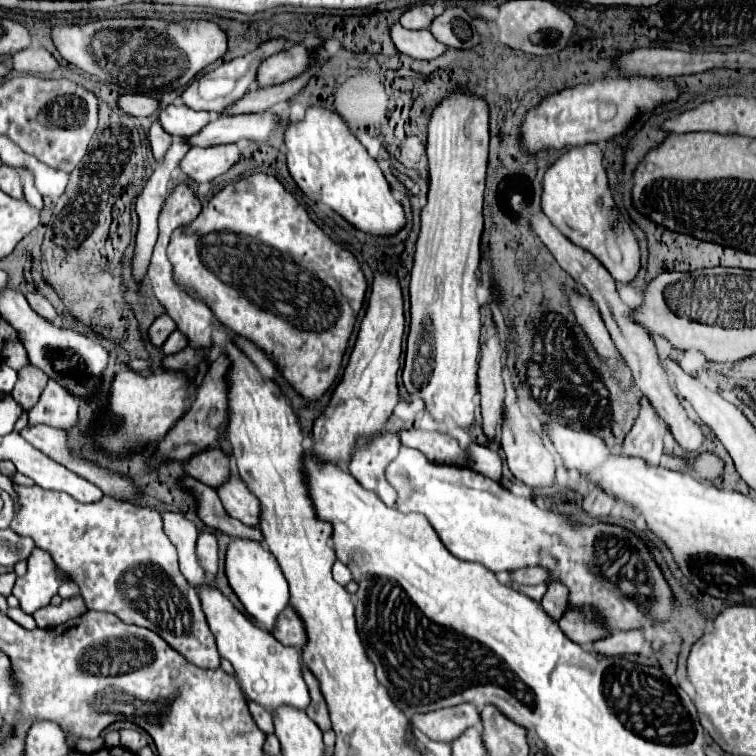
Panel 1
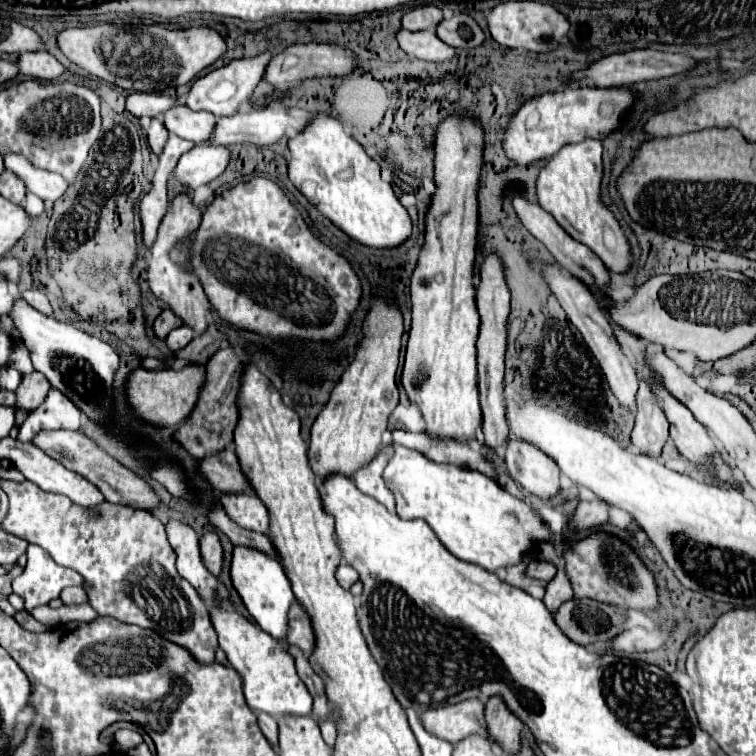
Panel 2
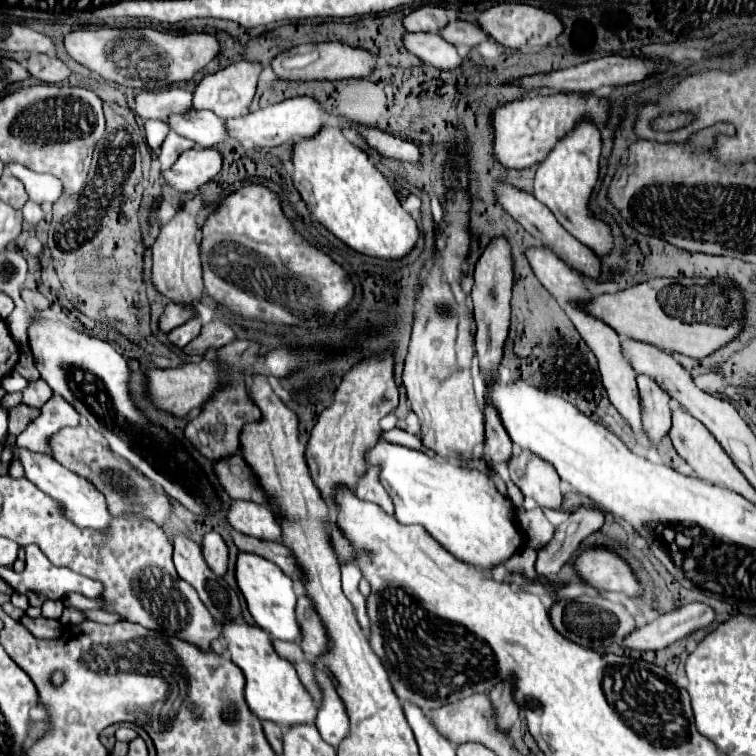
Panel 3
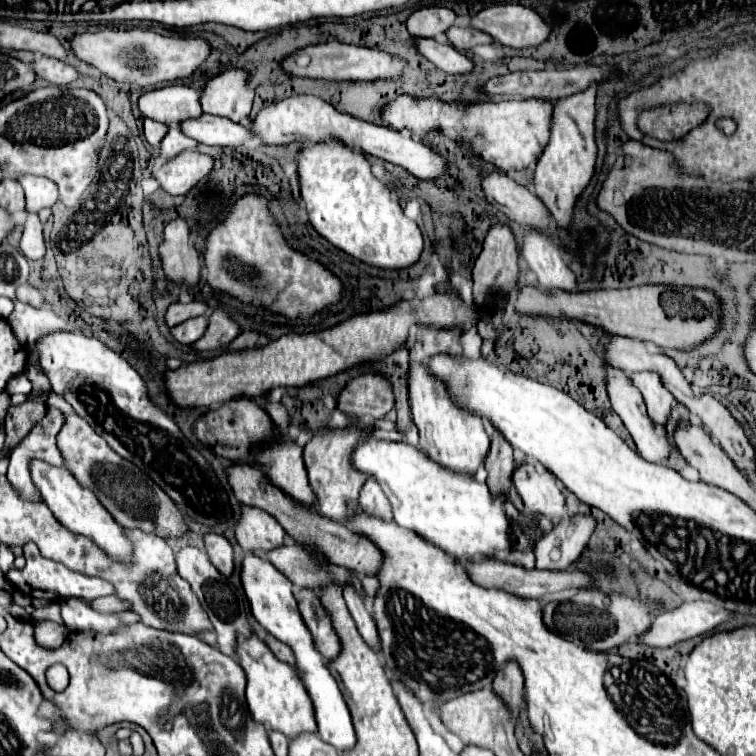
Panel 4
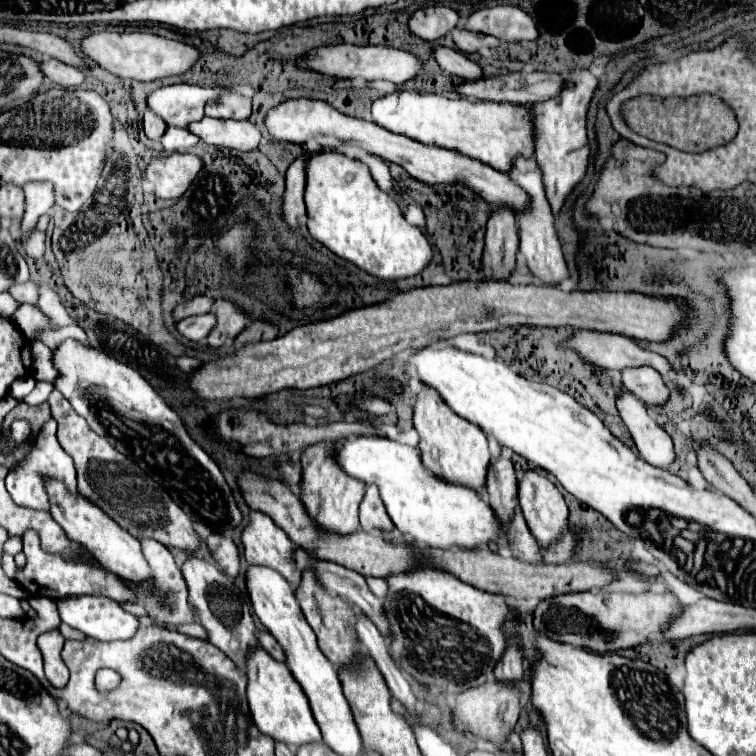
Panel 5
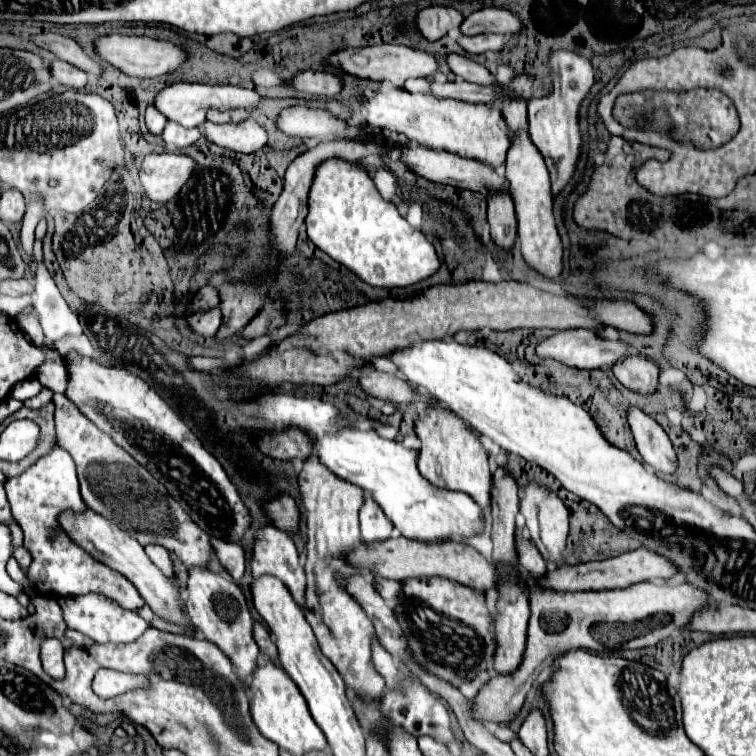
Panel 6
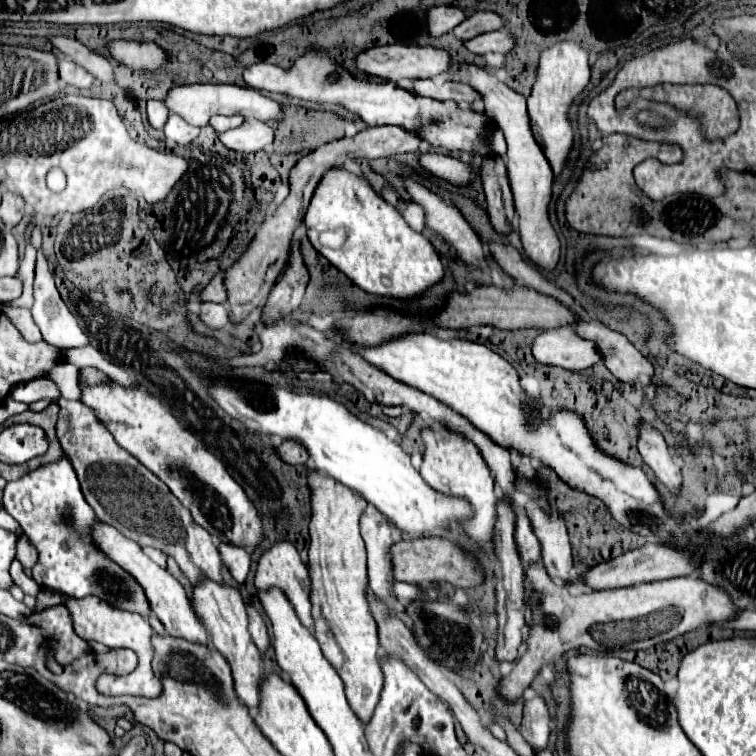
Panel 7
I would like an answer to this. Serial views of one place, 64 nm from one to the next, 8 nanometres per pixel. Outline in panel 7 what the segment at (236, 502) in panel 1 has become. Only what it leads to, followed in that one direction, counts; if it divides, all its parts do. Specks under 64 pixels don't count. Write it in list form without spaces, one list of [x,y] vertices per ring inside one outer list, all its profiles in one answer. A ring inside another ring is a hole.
[[[278,542],[276,546],[272,546],[260,558],[254,582],[256,582],[258,590],[280,588],[284,592],[284,596],[290,600],[296,616],[304,622],[304,628],[308,628],[308,632],[314,634],[314,620],[310,616],[310,576],[308,576],[308,568],[302,564],[300,554],[296,552],[296,548],[290,542]]]

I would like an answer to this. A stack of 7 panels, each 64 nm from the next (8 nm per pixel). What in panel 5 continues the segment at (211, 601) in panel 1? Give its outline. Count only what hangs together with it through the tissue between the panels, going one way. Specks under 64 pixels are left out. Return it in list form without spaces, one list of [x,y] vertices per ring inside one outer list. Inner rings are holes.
[[[258,648],[252,656],[248,656],[246,676],[250,714],[262,734],[288,744],[292,750],[296,750],[300,744],[322,742],[322,734],[310,712],[308,698],[304,696],[300,684],[296,684],[284,662],[276,662],[272,656],[268,656],[268,652]]]

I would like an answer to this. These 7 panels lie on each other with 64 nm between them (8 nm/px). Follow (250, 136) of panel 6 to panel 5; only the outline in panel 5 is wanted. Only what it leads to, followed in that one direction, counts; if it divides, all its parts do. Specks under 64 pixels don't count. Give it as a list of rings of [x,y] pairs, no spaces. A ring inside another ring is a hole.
[[[204,116],[200,122],[190,124],[188,130],[200,136],[206,144],[212,144],[216,148],[232,148],[240,152],[252,152],[262,142],[260,130],[250,120],[234,122]]]

